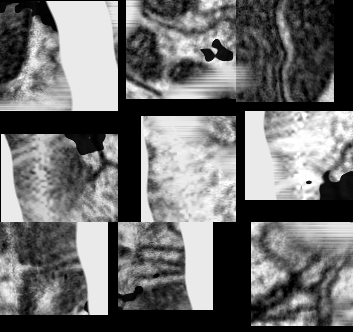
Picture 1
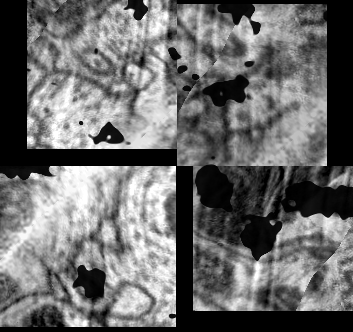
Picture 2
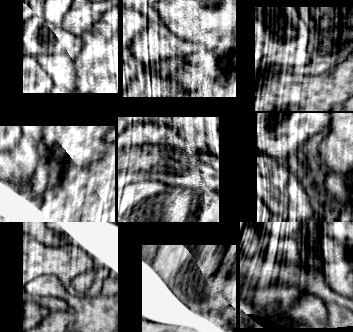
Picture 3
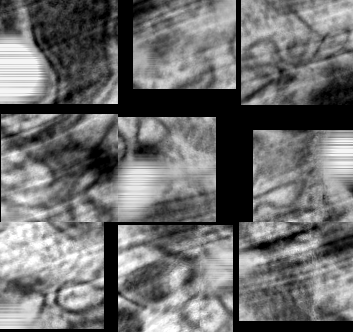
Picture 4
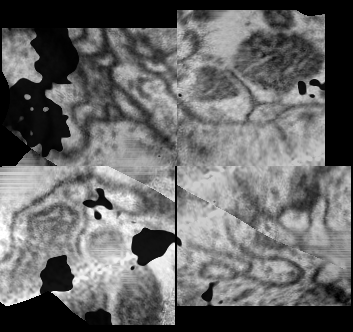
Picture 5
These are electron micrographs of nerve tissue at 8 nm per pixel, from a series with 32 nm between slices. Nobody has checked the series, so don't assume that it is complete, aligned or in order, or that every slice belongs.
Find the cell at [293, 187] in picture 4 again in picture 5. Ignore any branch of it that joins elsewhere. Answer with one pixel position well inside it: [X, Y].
[215, 269]

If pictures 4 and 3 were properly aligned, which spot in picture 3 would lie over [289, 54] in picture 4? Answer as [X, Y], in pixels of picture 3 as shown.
[73, 286]

